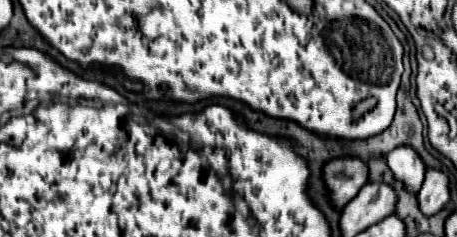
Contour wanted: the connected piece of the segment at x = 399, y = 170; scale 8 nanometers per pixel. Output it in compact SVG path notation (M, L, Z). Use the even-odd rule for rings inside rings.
M399 146L393 152L389 152L387 166L391 168L395 180L403 182L407 192L411 194L419 192L423 184L423 176L425 176L425 166L423 166L421 156L415 154L411 146Z

